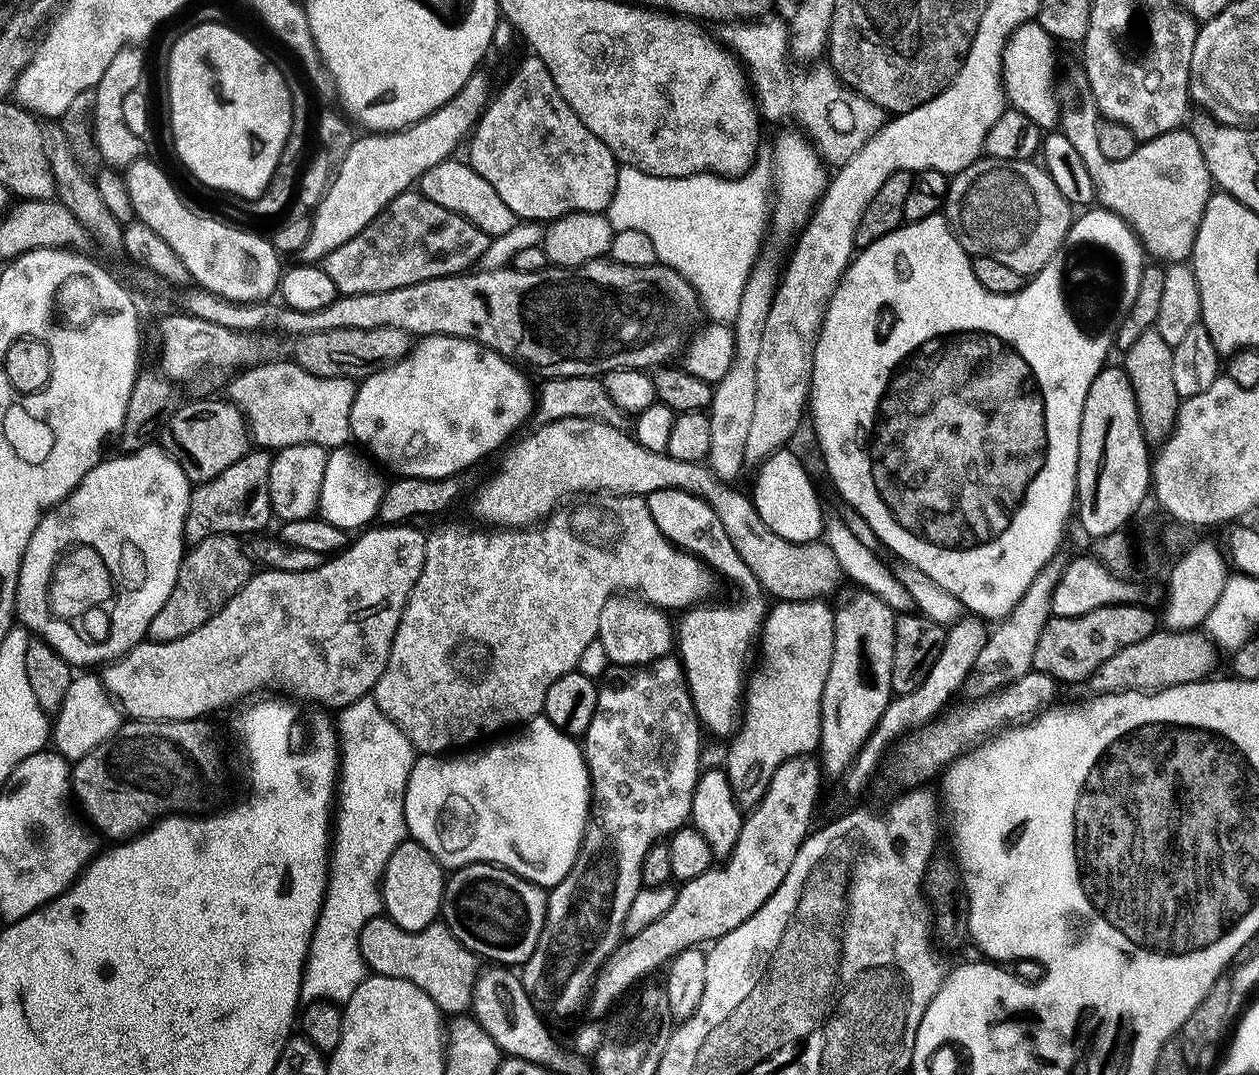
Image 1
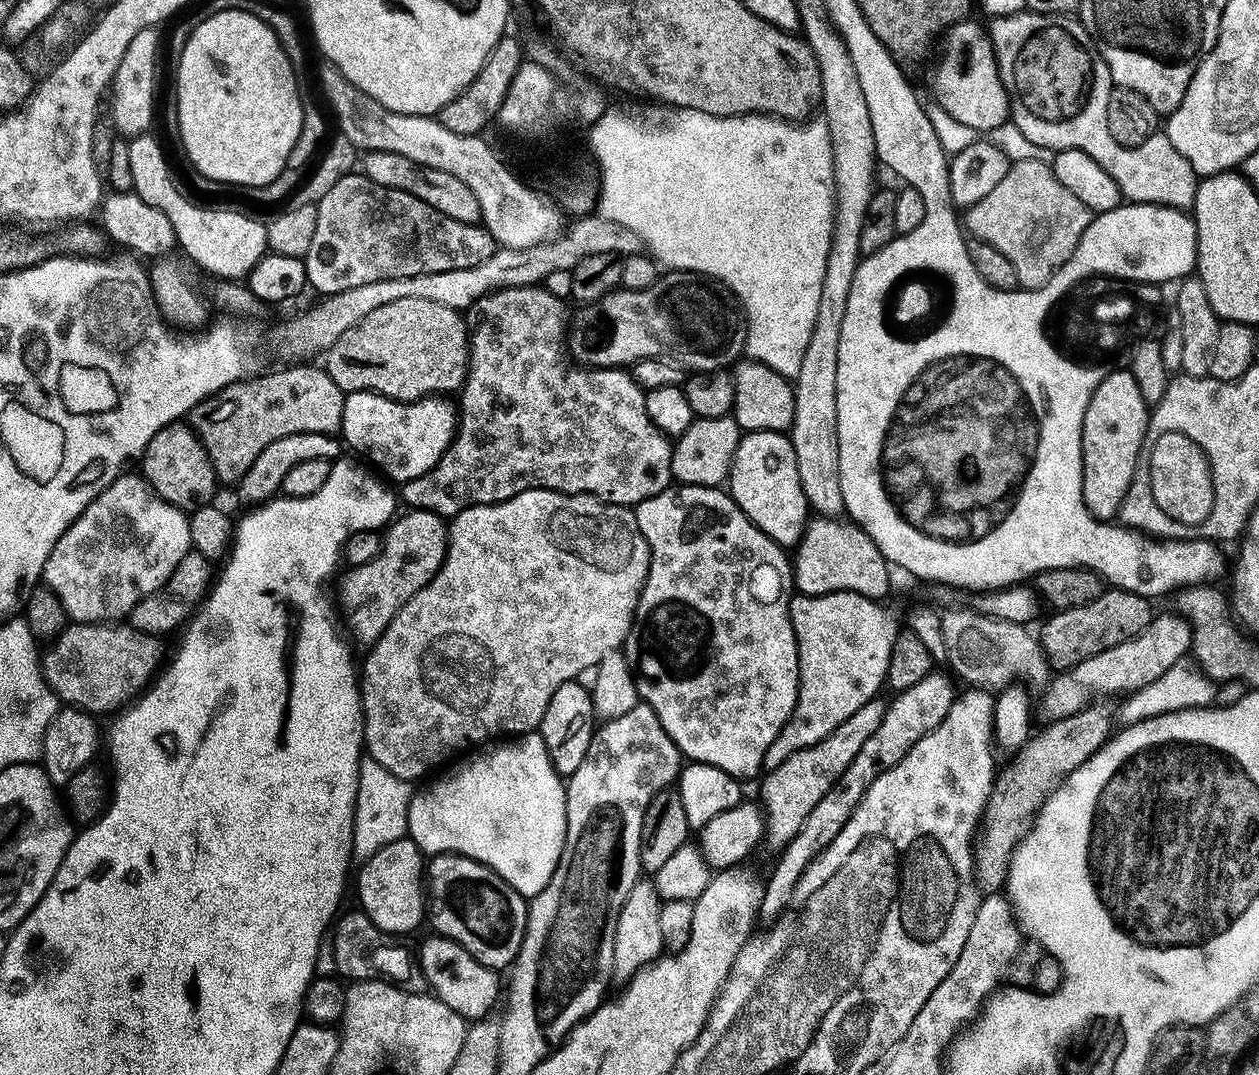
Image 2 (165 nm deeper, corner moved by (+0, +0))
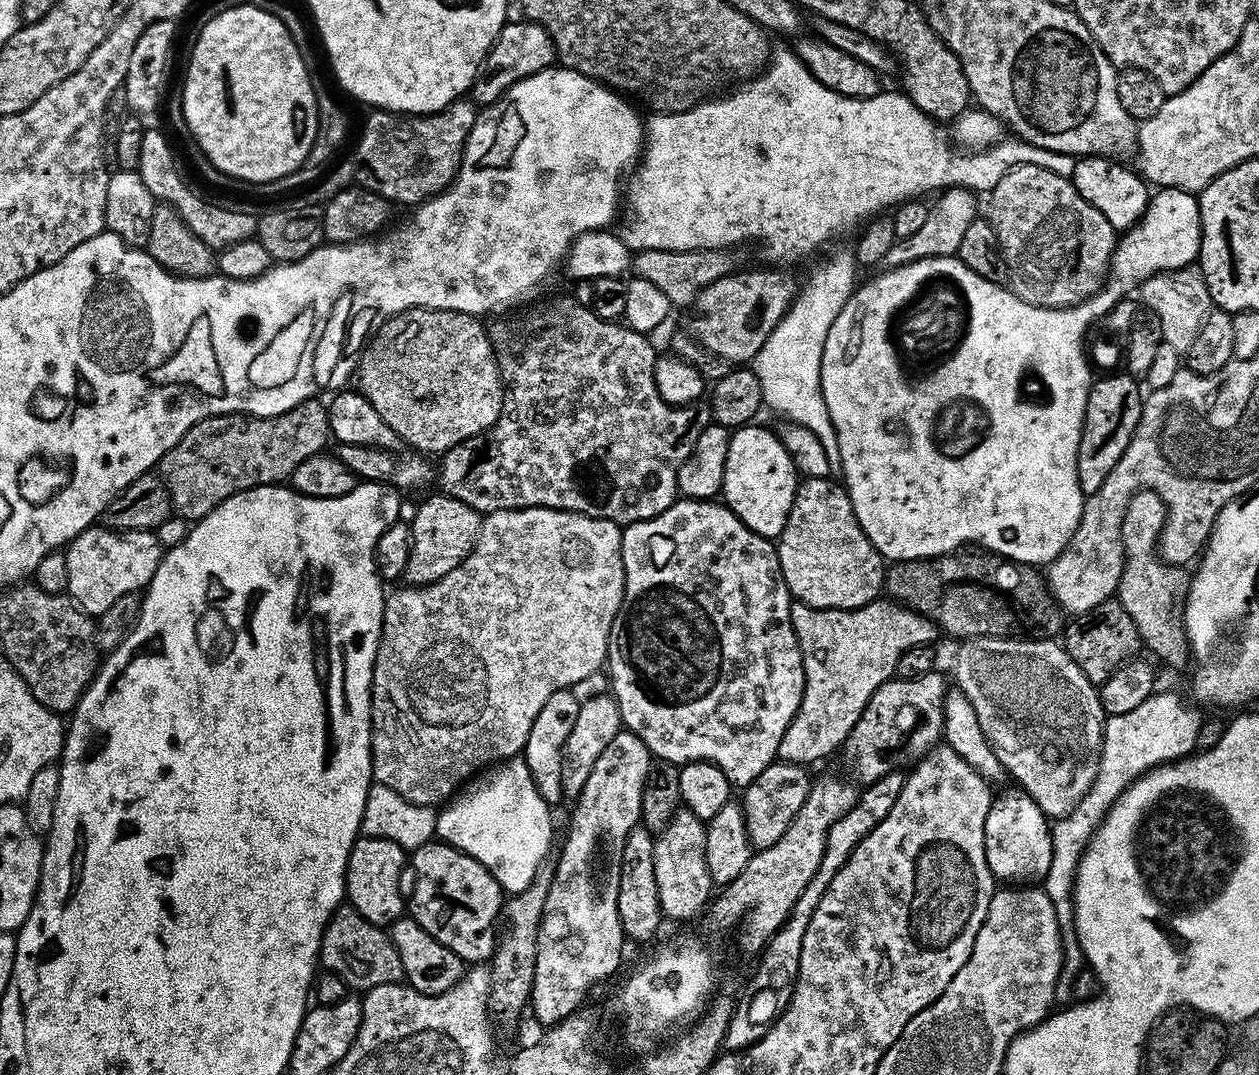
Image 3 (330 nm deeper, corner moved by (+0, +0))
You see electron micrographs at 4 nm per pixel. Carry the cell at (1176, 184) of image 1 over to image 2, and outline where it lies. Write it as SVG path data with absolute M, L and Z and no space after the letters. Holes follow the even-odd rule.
M1021 10L1010 14L1009 16L998 16L991 21L992 25L987 25L986 36L990 41L992 55L996 58L996 69L1000 71L1000 80L1004 84L1004 89L1008 95L1008 110L1010 113L1010 123L1020 130L1022 134L1026 134L1026 138L1030 138L1030 142L1042 144L1045 148L1051 148L1056 152L1062 150L1082 150L1086 154L1090 154L1090 158L1094 158L1094 162L1098 162L1098 166L1102 166L1102 170L1106 170L1106 174L1110 174L1110 178L1114 178L1114 182L1118 186L1121 197L1125 201L1133 204L1161 204L1167 208L1178 208L1188 210L1196 203L1196 185L1198 177L1196 171L1190 166L1190 162L1186 162L1186 158L1182 158L1182 154L1178 154L1178 150L1174 150L1174 146L1170 146L1170 140L1166 134L1157 134L1151 136L1146 142L1142 142L1133 148L1122 146L1114 138L1114 134L1110 134L1110 126L1106 126L1106 102L1107 95L1100 96L1100 80L1107 81L1109 79L1108 67L1102 58L1102 54L1096 49L1096 43L1092 40L1092 35L1086 31L1079 19L1072 16L1043 16L1037 12Z

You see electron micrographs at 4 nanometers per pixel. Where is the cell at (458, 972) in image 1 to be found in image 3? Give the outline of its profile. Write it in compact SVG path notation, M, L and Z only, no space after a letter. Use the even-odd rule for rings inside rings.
M341 906L328 919L320 939L319 963L344 979L349 989L367 990L374 986L398 984L405 979L402 961L389 933L381 925L371 924L351 906Z

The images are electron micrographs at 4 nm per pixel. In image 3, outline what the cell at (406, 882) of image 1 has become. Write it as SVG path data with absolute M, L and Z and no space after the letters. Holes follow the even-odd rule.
M361 835L350 850L344 890L346 900L371 924L391 926L406 912L406 896L400 893L400 879L406 876L406 849L398 842Z

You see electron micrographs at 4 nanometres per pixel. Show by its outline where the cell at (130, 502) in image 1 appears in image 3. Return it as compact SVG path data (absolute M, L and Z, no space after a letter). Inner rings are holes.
M90 527L79 532L64 552L68 575L67 595L89 616L103 617L114 602L125 599L126 594L147 587L163 553L155 533L151 531Z

